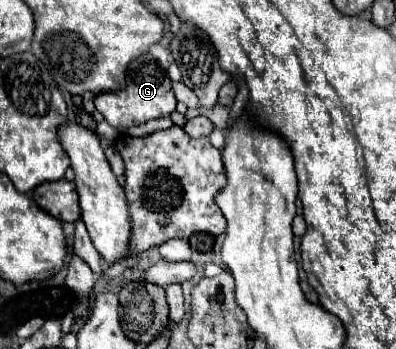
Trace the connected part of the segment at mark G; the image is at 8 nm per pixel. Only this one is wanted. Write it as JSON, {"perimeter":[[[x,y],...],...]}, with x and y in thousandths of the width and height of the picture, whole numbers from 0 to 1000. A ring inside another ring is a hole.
{"perimeter":[[[376,152],[331,175],[316,255],[290,261],[290,266],[250,266],[235,295],[275,358],[285,358],[290,370],[311,370],[311,375],[341,358],[361,358],[396,335],[422,335],[442,318],[442,272],[432,255],[432,226],[422,203],[396,181],[396,169]]]}

